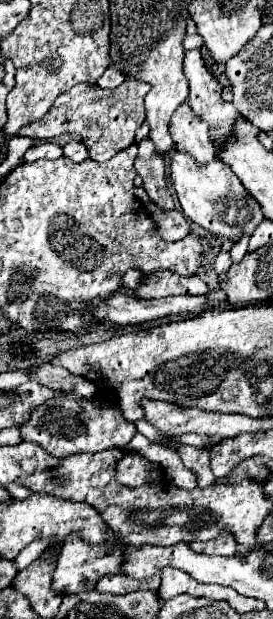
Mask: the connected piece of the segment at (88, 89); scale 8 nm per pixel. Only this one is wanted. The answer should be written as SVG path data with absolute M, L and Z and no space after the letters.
M124 80L122 86L114 88L114 90L104 90L98 88L96 84L78 84L74 88L70 88L68 92L60 94L54 102L54 106L34 124L28 124L24 128L20 128L20 136L30 136L34 140L48 140L48 138L56 138L64 132L76 132L82 136L82 142L88 150L88 158L96 160L96 162L106 162L110 160L118 150L130 146L134 142L134 134L136 130L142 126L144 122L144 96L148 94L148 84L140 82L140 80Z

